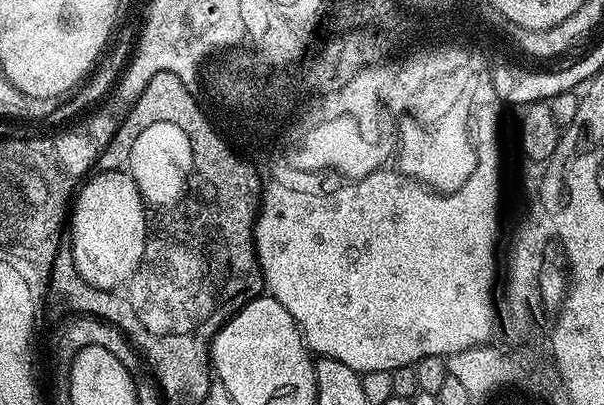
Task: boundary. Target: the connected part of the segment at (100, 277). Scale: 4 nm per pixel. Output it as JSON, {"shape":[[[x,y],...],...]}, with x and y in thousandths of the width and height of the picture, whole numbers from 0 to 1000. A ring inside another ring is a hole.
{"shape":[[[205,417],[157,425],[142,449],[124,479],[113,556],[121,652],[132,684],[154,711],[172,719],[207,711],[237,640],[247,573],[235,472]]]}

